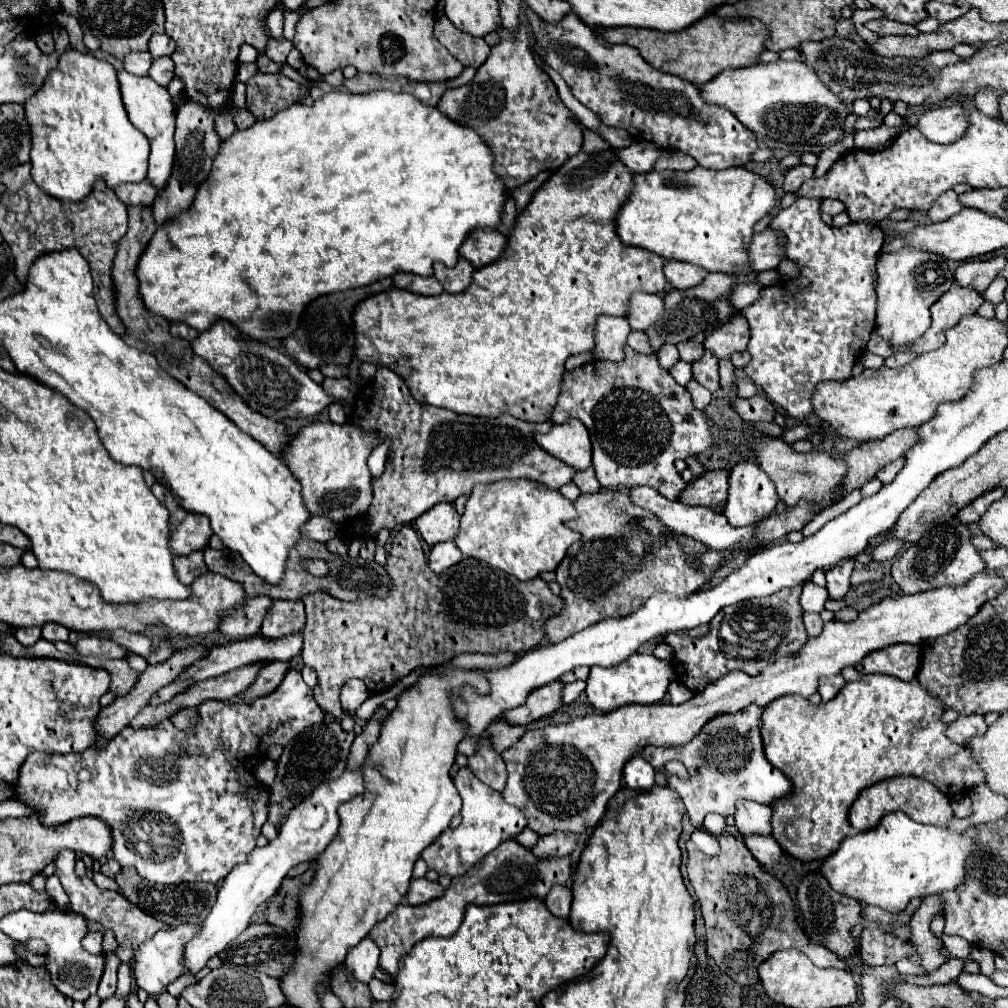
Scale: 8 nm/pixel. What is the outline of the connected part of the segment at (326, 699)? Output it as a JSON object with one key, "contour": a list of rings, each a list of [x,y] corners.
{"contour":[[[403,526],[395,538],[387,556],[385,570],[393,582],[393,590],[385,598],[365,598],[361,602],[343,602],[331,598],[325,592],[307,594],[303,604],[307,610],[307,626],[303,630],[303,662],[317,670],[317,688],[313,688],[315,702],[333,718],[345,714],[339,704],[341,686],[349,678],[361,678],[369,692],[383,692],[391,688],[399,678],[407,676],[419,666],[437,666],[449,662],[459,652],[497,654],[509,652],[523,654],[537,646],[537,622],[545,622],[563,610],[561,596],[555,596],[549,586],[537,576],[529,582],[521,582],[501,570],[493,570],[473,558],[463,558],[443,574],[429,570],[421,550],[417,532],[411,526]]]}

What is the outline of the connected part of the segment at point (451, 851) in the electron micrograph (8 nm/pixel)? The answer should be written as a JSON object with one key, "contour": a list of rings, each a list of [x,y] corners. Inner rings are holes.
{"contour":[[[465,766],[455,776],[455,786],[461,796],[461,824],[453,830],[445,830],[431,846],[421,852],[421,858],[437,874],[447,874],[451,878],[469,872],[477,862],[481,862],[489,852],[493,852],[501,842],[517,836],[525,828],[525,816],[519,808],[507,804],[501,792],[491,790],[487,784],[477,780],[473,772]]]}

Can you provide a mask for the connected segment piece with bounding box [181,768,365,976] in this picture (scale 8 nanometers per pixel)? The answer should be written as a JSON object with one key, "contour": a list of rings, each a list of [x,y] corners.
{"contour":[[[361,768],[353,772],[345,772],[337,780],[321,782],[321,786],[317,786],[317,790],[313,790],[313,794],[309,794],[309,798],[301,802],[301,806],[295,806],[289,812],[289,818],[285,818],[285,822],[281,824],[275,840],[271,840],[263,848],[253,848],[249,852],[247,862],[235,866],[233,872],[229,872],[229,876],[225,878],[219,890],[219,896],[211,914],[201,924],[199,934],[193,936],[189,944],[185,944],[185,956],[181,960],[185,974],[195,976],[197,972],[201,972],[207,966],[209,958],[221,954],[227,948],[227,944],[235,940],[251,924],[257,908],[265,904],[277,892],[281,880],[287,876],[287,872],[293,866],[315,860],[327,848],[327,844],[335,838],[337,828],[339,828],[337,806],[345,800],[351,800],[353,796],[363,794],[363,790],[365,788],[363,788]]]}

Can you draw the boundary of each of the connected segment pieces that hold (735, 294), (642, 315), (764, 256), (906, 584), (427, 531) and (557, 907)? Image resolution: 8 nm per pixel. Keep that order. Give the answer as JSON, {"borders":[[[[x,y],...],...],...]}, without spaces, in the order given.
{"borders":[[[[751,282],[751,284],[735,284],[733,290],[731,290],[731,294],[729,294],[731,306],[733,306],[735,310],[747,308],[749,304],[753,304],[753,302],[757,300],[761,288],[763,288],[763,286],[755,284],[755,282]]],[[[637,292],[629,300],[629,314],[625,318],[629,320],[633,330],[645,330],[645,326],[655,324],[661,314],[663,314],[661,296]]],[[[765,228],[763,232],[753,236],[753,242],[749,244],[749,270],[751,272],[763,272],[777,268],[781,262],[781,246],[777,232],[773,228]]],[[[957,518],[935,526],[917,544],[909,546],[893,564],[893,580],[899,584],[903,594],[927,592],[941,586],[963,586],[963,582],[969,582],[975,574],[985,570],[985,562],[981,560],[979,550],[969,542],[969,538],[971,532]]],[[[441,502],[429,508],[415,520],[419,536],[429,544],[439,544],[445,540],[453,540],[459,534],[459,514],[453,504]]],[[[553,886],[549,898],[545,898],[545,904],[551,910],[551,914],[555,914],[557,918],[569,918],[571,890],[567,886]]]]}

